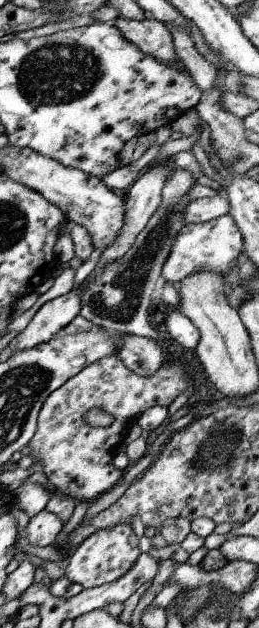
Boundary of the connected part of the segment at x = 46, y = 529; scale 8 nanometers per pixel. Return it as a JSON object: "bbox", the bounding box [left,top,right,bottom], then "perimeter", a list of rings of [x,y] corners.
{"bbox":[25,510,61,549],"perimeter":[[[45,510],[39,511],[37,515],[29,518],[25,527],[27,543],[44,549],[52,548],[55,538],[61,531],[61,523],[57,515]]]}

